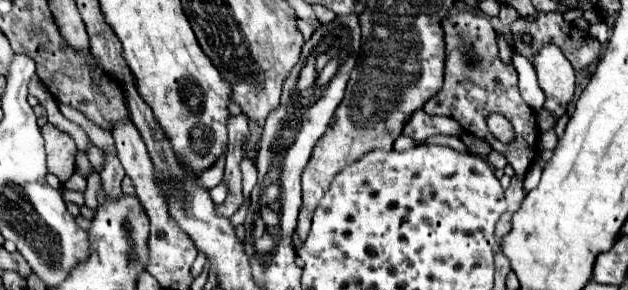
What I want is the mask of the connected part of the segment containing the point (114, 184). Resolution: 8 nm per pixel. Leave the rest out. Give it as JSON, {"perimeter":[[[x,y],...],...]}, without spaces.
{"perimeter":[[[106,154],[106,164],[104,164],[104,170],[100,172],[100,178],[102,178],[102,188],[104,188],[106,196],[110,196],[110,200],[116,200],[122,196],[120,182],[124,178],[124,172],[122,172],[122,164],[120,164],[118,156]]]}

